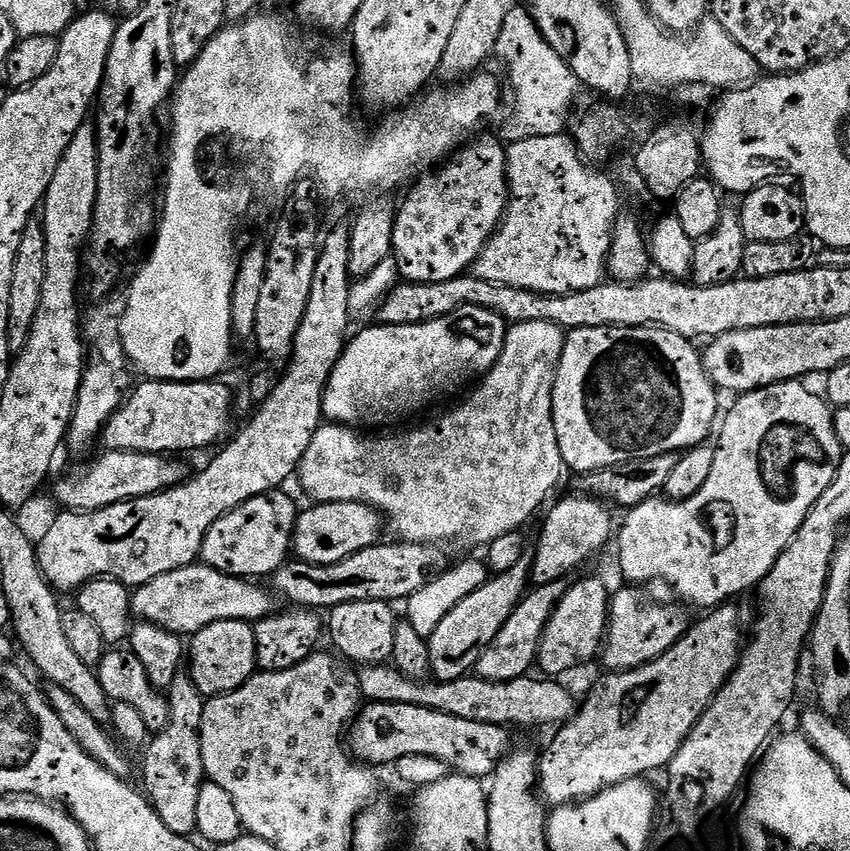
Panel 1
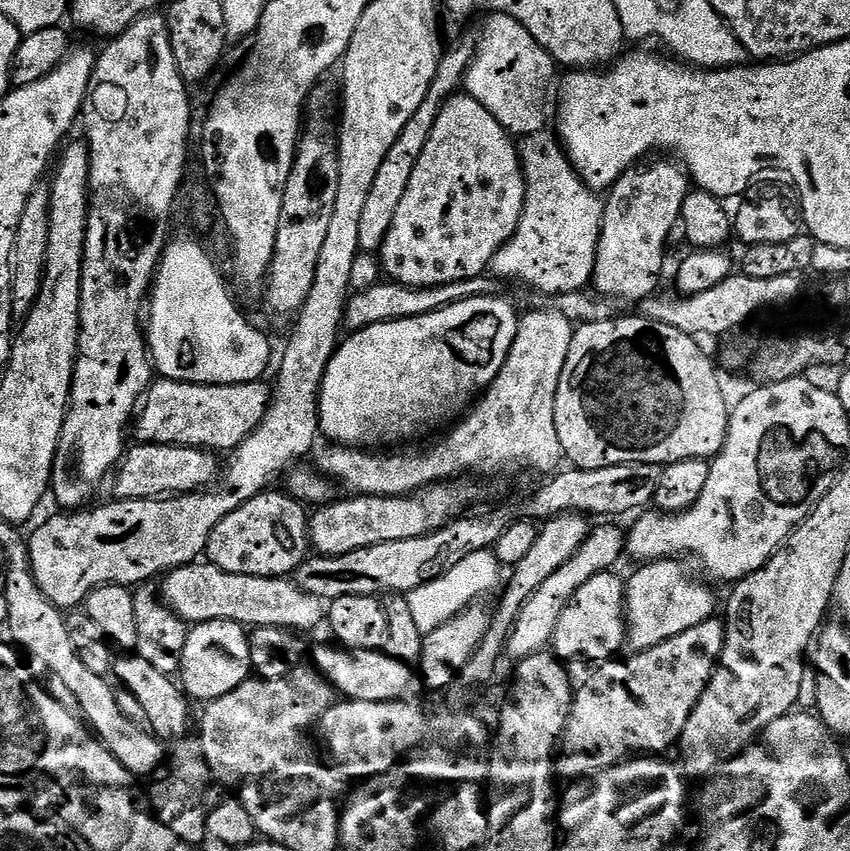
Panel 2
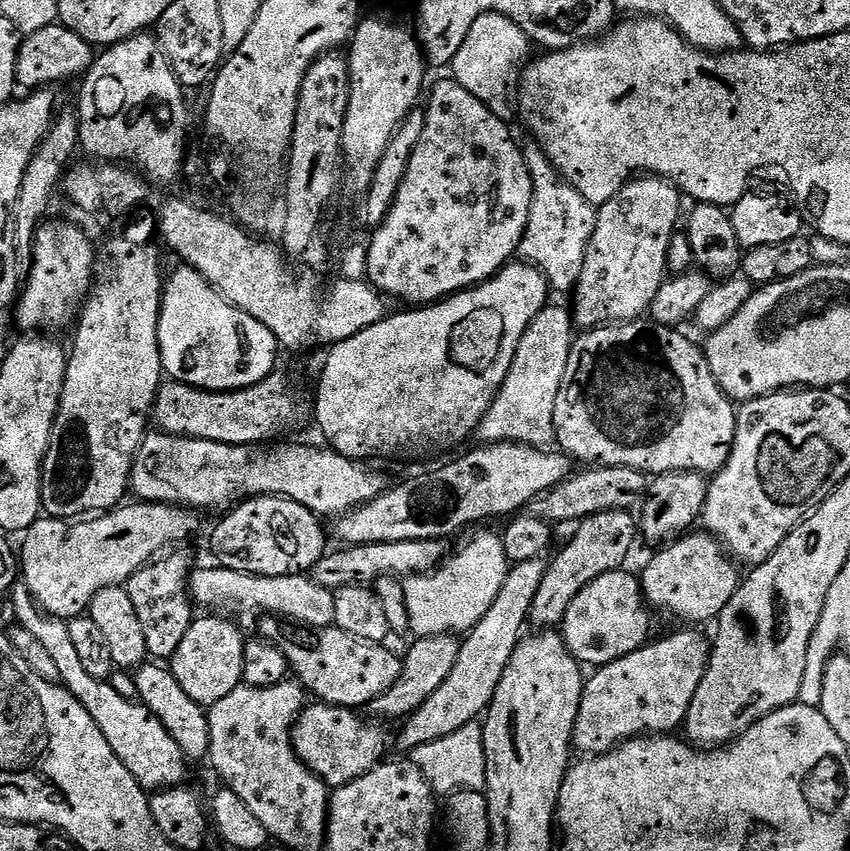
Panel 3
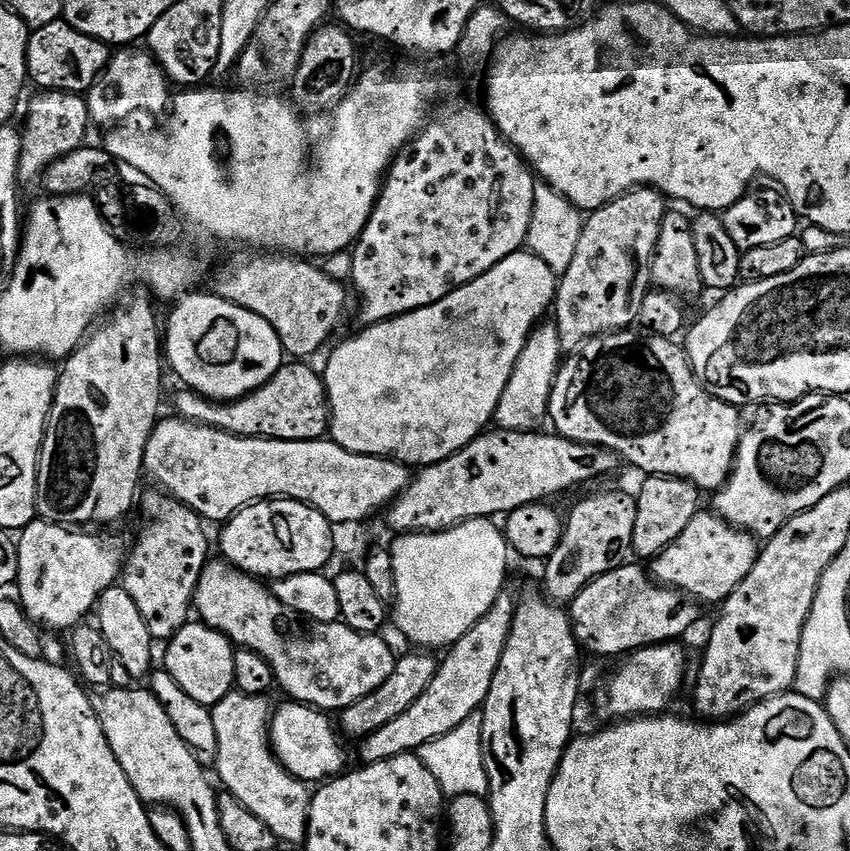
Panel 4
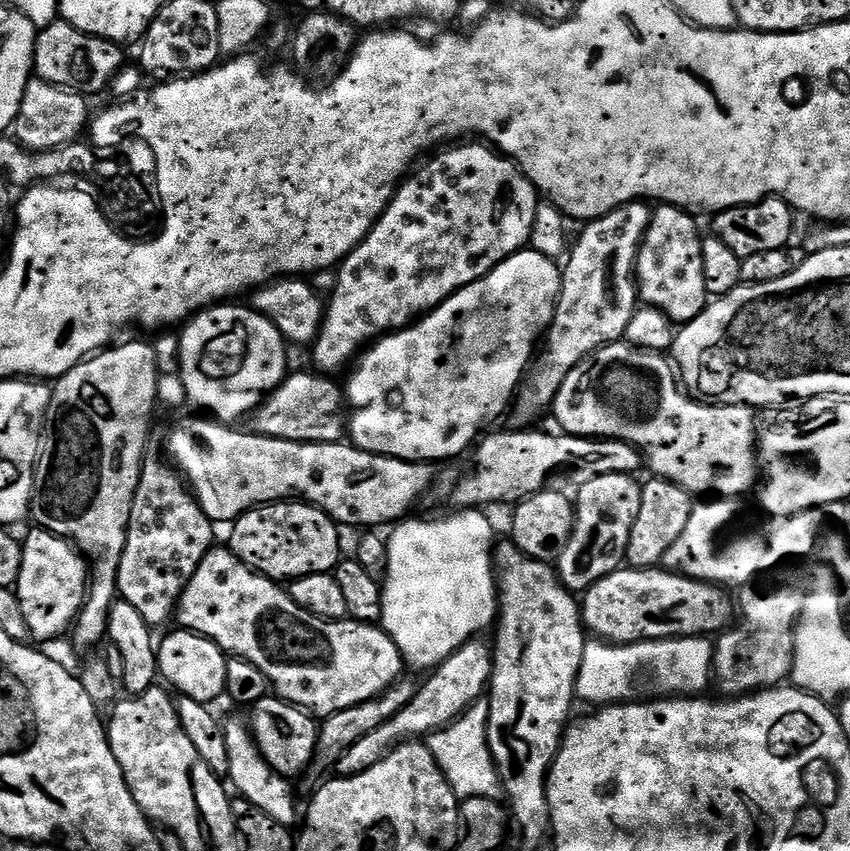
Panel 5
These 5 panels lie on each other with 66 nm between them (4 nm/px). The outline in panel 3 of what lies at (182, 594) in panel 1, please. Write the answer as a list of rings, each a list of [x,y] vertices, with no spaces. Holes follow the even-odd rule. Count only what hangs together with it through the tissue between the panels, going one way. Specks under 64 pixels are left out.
[[[211,566],[197,567],[190,577],[190,595],[204,610],[225,608],[232,612],[260,612],[306,628],[331,628],[334,618],[335,591],[326,586],[318,586],[311,575],[299,576],[252,576],[248,572],[235,572],[229,568]]]

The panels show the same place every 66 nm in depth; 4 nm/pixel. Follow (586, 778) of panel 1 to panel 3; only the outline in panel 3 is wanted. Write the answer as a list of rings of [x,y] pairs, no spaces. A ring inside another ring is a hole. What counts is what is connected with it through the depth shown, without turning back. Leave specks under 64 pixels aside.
[[[688,631],[692,632],[676,632],[661,640],[653,639],[644,647],[634,650],[634,654],[626,654],[626,658],[603,664],[591,673],[593,676],[589,675],[585,679],[578,718],[572,731],[572,747],[577,753],[601,756],[626,740],[634,740],[637,736],[672,734],[683,725],[690,710],[690,702],[694,702],[694,690],[698,690],[698,682],[702,682],[702,674],[706,674],[710,651],[709,637],[700,633],[703,631]]]

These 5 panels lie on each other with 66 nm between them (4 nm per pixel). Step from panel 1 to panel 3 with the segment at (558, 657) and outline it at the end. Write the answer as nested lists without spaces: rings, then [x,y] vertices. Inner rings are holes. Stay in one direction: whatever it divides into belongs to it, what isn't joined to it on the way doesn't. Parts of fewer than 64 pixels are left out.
[[[628,570],[607,572],[594,578],[594,582],[590,582],[590,586],[586,586],[582,594],[574,598],[574,602],[570,602],[562,625],[562,635],[570,654],[580,665],[592,664],[593,669],[598,669],[618,658],[626,658],[626,654],[634,654],[634,650],[649,643],[651,615],[650,605],[635,575],[631,576]]]

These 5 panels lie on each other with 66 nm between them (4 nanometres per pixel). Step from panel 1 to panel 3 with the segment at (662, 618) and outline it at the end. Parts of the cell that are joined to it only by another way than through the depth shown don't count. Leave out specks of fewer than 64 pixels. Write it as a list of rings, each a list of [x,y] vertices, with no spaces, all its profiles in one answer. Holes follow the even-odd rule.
[[[699,531],[685,534],[680,539],[661,547],[657,551],[660,553],[649,558],[644,573],[639,573],[638,576],[645,600],[657,613],[658,611],[669,612],[680,620],[689,620],[692,623],[689,625],[692,626],[704,626],[700,624],[706,623],[707,620],[715,621],[722,614],[722,610],[726,610],[730,598],[734,598],[734,594],[740,589],[742,579],[742,572],[739,572],[741,569],[734,563],[733,557],[726,554],[724,545],[707,531]]]

